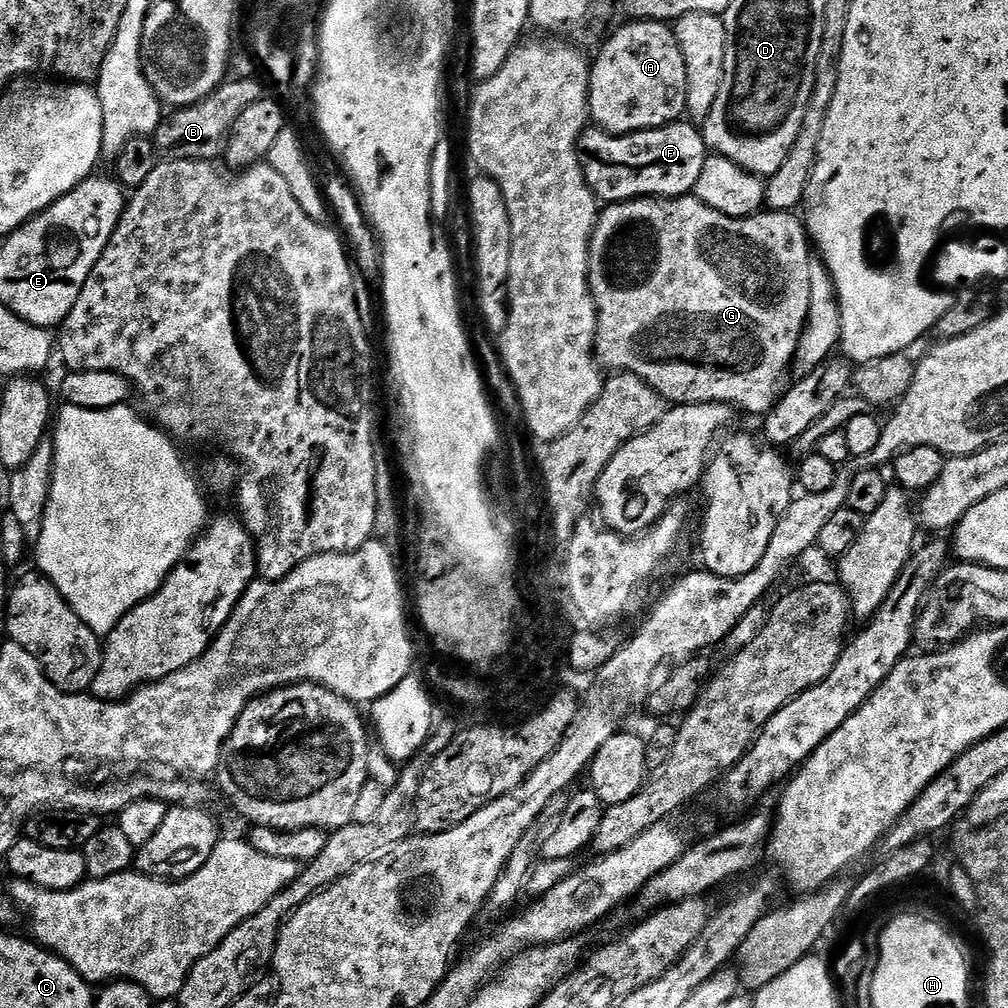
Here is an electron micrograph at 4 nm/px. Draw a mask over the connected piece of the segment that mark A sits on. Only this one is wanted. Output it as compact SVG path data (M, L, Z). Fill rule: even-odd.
M657 20L629 21L623 24L624 26L618 29L605 42L596 58L593 57L589 80L589 115L591 121L597 127L600 127L605 130L605 132L615 136L623 136L625 134L632 134L642 130L651 130L653 128L662 128L663 126L673 124L685 115L687 104L687 68L675 31L667 23L658 22Z

